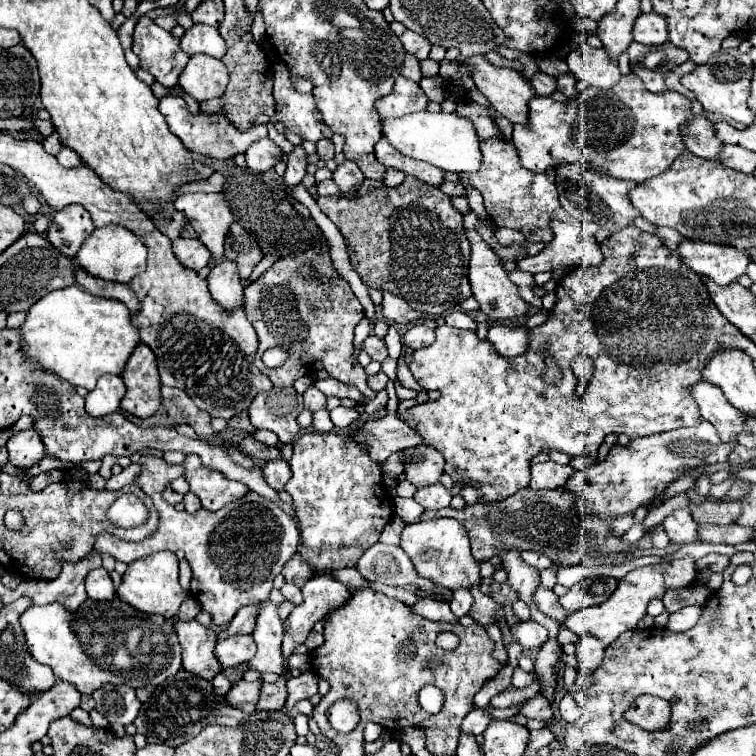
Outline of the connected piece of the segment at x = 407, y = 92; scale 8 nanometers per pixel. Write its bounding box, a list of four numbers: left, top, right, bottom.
[376,75,428,119]

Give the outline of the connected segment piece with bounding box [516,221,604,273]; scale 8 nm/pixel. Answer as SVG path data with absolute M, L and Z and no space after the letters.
M552 221L550 229L554 231L554 241L548 243L540 255L516 261L516 265L522 271L540 273L568 265L594 267L602 263L604 255L600 251L600 243L594 239L594 235L586 235L582 231L580 221L574 223Z

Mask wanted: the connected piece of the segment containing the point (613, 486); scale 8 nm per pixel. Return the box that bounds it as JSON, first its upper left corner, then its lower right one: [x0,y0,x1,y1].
[566,419,736,519]

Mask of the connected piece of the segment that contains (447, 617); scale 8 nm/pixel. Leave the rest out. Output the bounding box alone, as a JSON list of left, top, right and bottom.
[410,597,459,623]

